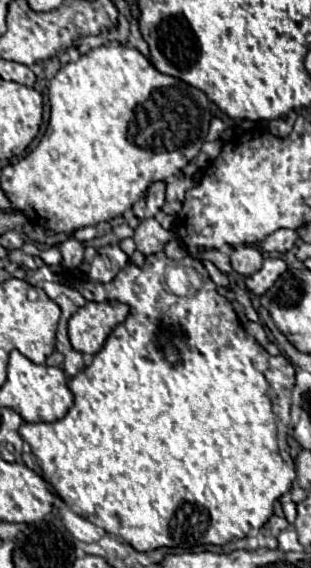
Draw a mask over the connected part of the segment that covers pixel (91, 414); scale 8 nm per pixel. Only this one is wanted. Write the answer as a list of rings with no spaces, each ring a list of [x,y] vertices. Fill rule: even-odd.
[[[163,252],[147,256],[143,266],[129,264],[125,266],[111,282],[99,284],[87,280],[85,274],[75,276],[71,274],[65,280],[71,288],[83,286],[79,289],[87,301],[123,302],[129,306],[129,316],[123,324],[119,324],[107,338],[105,346],[95,354],[91,366],[87,366],[83,372],[73,376],[69,380],[69,388],[75,394],[75,402],[67,416],[63,420],[57,420],[55,424],[45,422],[33,422],[23,424],[19,428],[21,438],[29,444],[37,464],[43,470],[45,480],[55,488],[59,498],[67,504],[71,512],[77,516],[91,520],[93,524],[101,526],[109,534],[119,534],[125,542],[129,542],[139,552],[149,552],[157,548],[191,548],[199,544],[217,544],[223,546],[233,538],[243,538],[243,524],[249,524],[251,528],[261,528],[271,516],[273,516],[273,504],[277,498],[287,494],[291,490],[291,484],[295,480],[295,468],[293,460],[289,456],[289,446],[285,442],[287,436],[287,412],[291,411],[292,391],[295,384],[295,368],[293,364],[283,356],[271,356],[251,334],[245,332],[241,326],[235,310],[231,304],[217,294],[217,286],[211,282],[207,270],[193,258],[183,258],[181,265],[174,260],[169,260]],[[200,275],[203,276],[203,288],[196,290]]]

